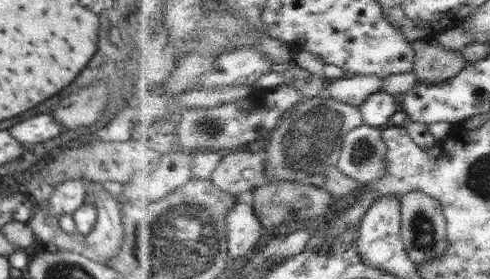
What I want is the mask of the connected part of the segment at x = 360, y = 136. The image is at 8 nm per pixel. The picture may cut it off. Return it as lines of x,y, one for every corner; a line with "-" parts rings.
365,123
350,131
343,140
339,168
369,186
387,174
388,153
384,129

